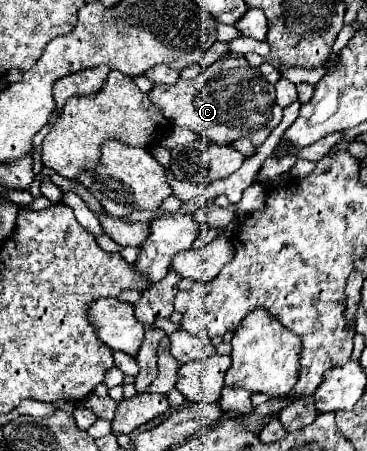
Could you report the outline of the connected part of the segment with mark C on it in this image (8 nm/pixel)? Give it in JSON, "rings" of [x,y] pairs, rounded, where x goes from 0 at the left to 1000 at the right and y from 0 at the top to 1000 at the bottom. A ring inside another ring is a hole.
{"rings":[[[616,126],[550,153],[550,162],[518,180],[420,188],[403,215],[458,268],[561,299],[594,322],[627,322],[665,304],[692,322],[714,322],[768,264],[768,237],[747,224],[752,197],[719,175],[714,157],[687,149],[665,126]]]}

